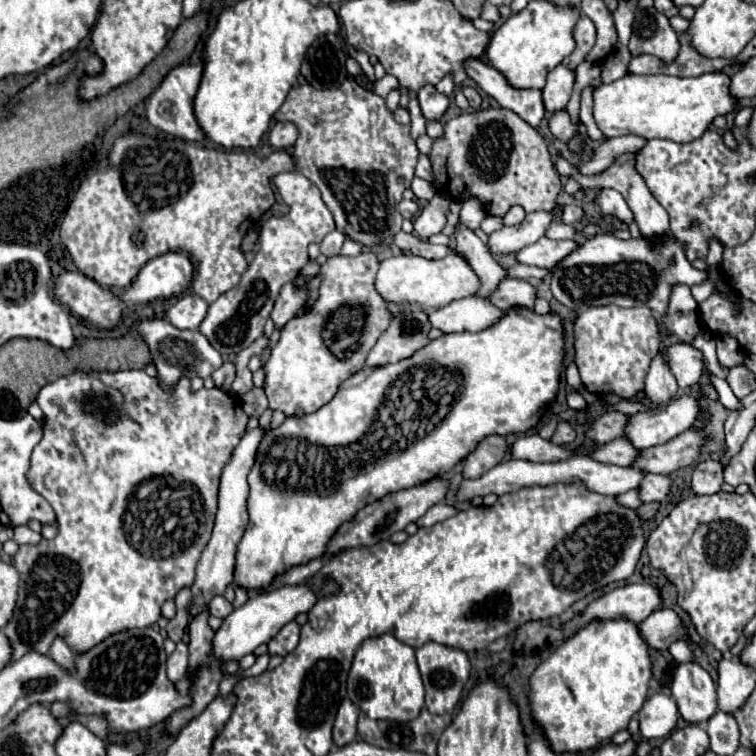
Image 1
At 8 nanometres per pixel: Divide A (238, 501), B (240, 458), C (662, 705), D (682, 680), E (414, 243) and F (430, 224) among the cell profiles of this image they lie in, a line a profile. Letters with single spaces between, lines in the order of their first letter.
A B
C
D
E
F

